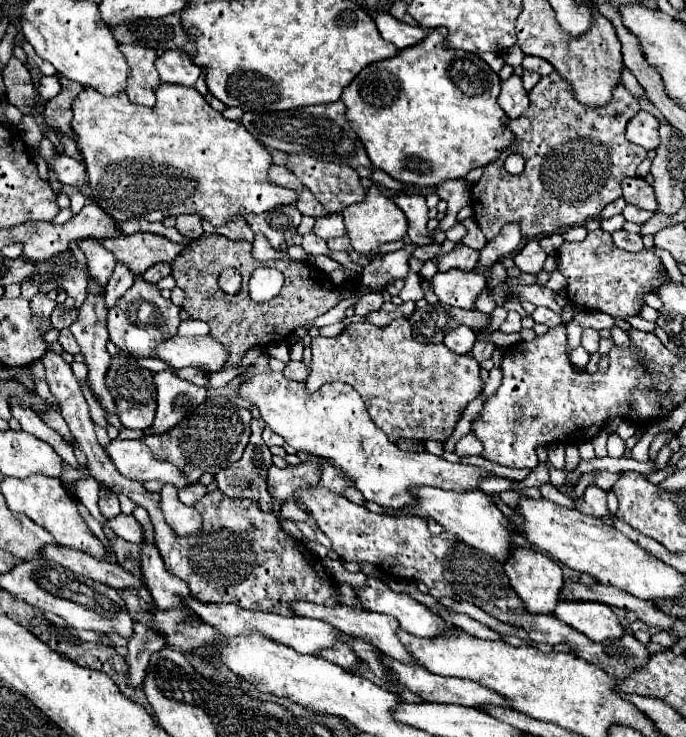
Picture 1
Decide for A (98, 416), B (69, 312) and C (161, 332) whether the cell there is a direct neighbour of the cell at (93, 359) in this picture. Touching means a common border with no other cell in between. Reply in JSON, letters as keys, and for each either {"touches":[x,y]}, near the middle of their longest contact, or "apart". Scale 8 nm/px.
{"A":{"touches":[95,397]},"B":{"touches":[75,319]},"C":{"touches":[106,324]}}

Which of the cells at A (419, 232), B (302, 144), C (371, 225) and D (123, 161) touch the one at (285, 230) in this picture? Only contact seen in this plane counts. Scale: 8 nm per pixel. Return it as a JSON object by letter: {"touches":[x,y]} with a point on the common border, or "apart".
{"A":"apart","B":"apart","C":"apart","D":{"touches":[269,209]}}

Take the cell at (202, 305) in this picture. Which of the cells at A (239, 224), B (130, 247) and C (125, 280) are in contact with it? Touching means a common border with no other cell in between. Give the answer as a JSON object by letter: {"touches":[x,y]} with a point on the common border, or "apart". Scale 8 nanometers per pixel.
{"A":{"touches":[227,237]},"B":{"touches":[177,255]},"C":"apart"}

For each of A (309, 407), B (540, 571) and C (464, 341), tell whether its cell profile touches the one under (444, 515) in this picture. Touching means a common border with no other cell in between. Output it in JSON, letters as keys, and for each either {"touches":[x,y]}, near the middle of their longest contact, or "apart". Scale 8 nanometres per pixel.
{"A":{"touches":[436,487]},"B":{"touches":[508,554]},"C":"apart"}

